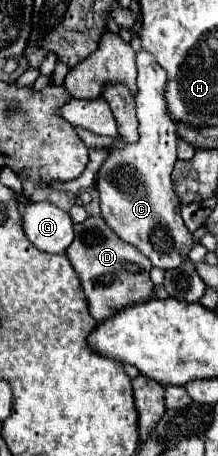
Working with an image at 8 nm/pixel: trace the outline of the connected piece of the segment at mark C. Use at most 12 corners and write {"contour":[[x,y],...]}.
{"contour":[[137,53],[139,141],[97,173],[101,217],[163,271],[195,245],[171,185],[165,69]]}

